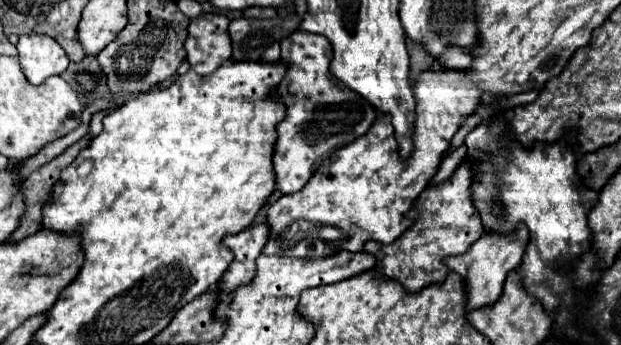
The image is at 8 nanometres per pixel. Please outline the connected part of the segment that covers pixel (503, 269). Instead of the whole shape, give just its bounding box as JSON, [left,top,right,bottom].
[444,227,528,311]

